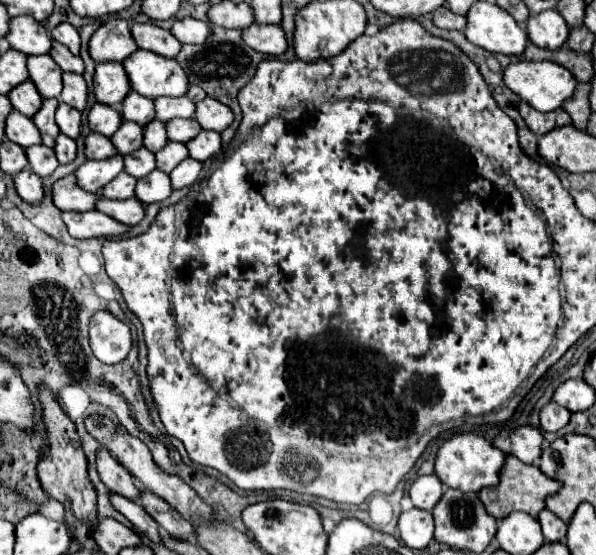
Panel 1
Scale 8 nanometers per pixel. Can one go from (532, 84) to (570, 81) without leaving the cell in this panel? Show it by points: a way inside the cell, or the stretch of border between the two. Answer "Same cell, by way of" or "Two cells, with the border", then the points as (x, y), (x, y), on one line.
Same cell, by way of (552, 84)

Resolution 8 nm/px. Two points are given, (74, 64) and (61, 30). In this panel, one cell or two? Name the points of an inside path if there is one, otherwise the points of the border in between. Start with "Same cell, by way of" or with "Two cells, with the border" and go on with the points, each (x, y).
Two cells, with the border (55, 41), (60, 42), (60, 44), (64, 44), (65, 47), (68, 47), (69, 51), (74, 53), (74, 56), (80, 55)

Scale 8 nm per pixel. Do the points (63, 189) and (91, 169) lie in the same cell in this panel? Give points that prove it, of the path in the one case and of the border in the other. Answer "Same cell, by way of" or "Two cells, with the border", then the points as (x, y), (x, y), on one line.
Two cells, with the border (73, 175), (76, 175), (78, 186), (84, 188), (85, 191), (100, 194)

